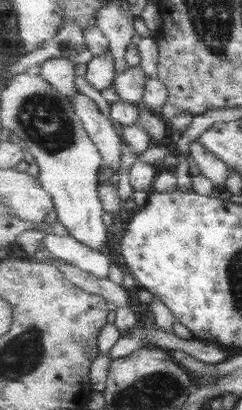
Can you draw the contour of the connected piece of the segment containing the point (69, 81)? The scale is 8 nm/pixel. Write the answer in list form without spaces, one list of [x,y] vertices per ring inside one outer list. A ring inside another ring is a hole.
[[[49,58],[38,68],[40,73],[57,91],[66,95],[70,100],[74,95],[77,95],[76,90],[76,63],[68,60],[68,58]]]

